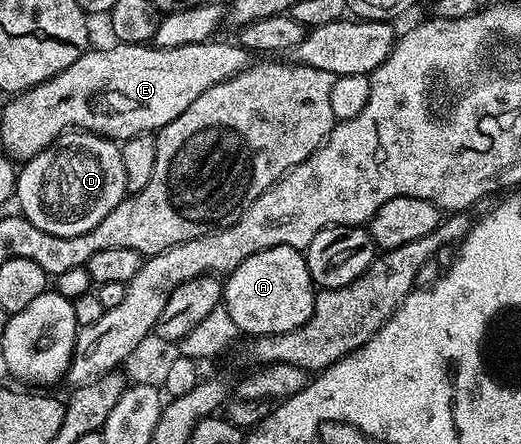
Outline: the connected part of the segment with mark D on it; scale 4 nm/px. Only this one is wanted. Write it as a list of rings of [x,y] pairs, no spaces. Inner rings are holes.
[[[75,128],[61,134],[44,152],[25,159],[23,166],[16,183],[17,209],[52,236],[80,236],[80,232],[96,228],[128,194],[121,145],[89,130]]]

